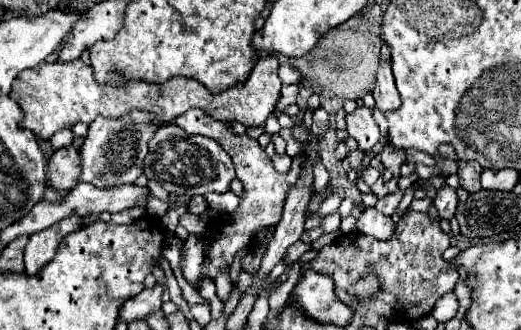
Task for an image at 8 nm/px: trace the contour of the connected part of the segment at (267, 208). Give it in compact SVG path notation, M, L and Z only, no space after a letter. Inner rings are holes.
M188 109L180 117L176 117L174 123L178 127L182 127L186 133L192 133L192 135L198 133L198 135L206 135L206 137L218 141L220 147L232 157L232 163L236 167L236 177L244 185L244 195L240 197L240 205L236 207L236 211L230 217L224 217L224 219L218 217L212 223L208 223L208 229L204 233L204 237L208 237L208 253L206 253L206 261L204 261L202 273L200 273L200 281L204 277L214 281L220 271L230 269L230 265L234 263L234 259L238 257L240 251L248 251L248 247L252 247L254 237L256 237L256 233L260 229L264 229L268 225L276 225L280 221L284 201L286 201L290 189L294 187L294 183L300 177L304 157L302 155L292 157L290 171L286 175L278 175L276 169L272 167L270 157L258 145L258 141L248 137L248 135L234 135L230 131L228 121L218 121L218 119L210 117L210 115L206 115L202 109Z

